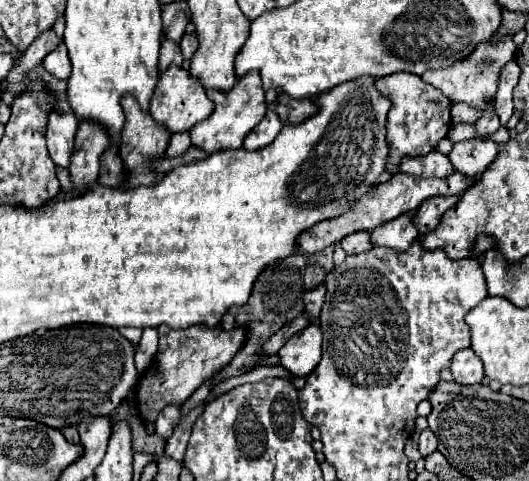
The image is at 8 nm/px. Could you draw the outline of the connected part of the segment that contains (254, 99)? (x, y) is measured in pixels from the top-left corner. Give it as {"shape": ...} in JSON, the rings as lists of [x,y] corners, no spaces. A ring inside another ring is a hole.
{"shape":[[[251,70],[243,78],[237,78],[237,84],[231,88],[231,92],[207,92],[207,96],[215,102],[215,110],[207,120],[195,124],[189,130],[193,144],[209,154],[213,154],[217,150],[241,148],[247,132],[251,132],[251,128],[255,128],[255,124],[259,124],[259,120],[263,120],[263,116],[267,112],[265,90],[261,86],[259,72]]]}

